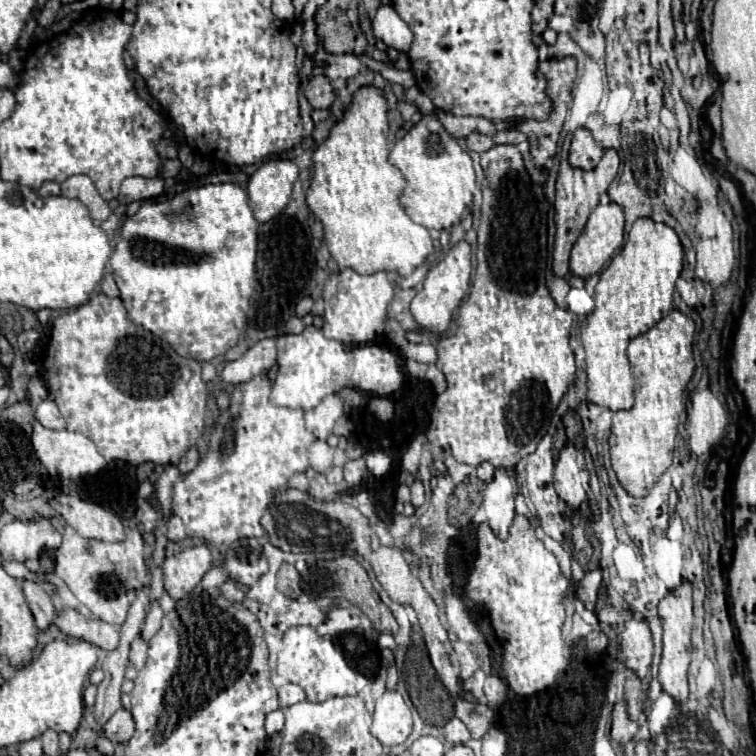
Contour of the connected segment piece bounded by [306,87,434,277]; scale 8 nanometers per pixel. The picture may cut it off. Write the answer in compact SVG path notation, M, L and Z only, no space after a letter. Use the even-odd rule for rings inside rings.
M362 87L344 113L344 119L336 123L330 131L330 137L314 153L314 177L310 191L306 195L310 211L324 225L324 241L332 259L342 269L354 269L356 273L368 275L378 271L396 271L400 277L408 277L416 267L420 267L428 255L434 251L432 237L426 227L414 223L400 203L402 189L406 185L404 175L398 167L388 163L390 149L396 140L389 139L388 105L386 99L374 87Z

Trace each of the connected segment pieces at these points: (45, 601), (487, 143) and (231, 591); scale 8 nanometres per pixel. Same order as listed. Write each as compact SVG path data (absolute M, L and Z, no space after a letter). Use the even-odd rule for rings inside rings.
M22 581L22 589L24 589L26 601L34 613L38 629L48 629L56 617L56 607L54 607L50 595L34 581Z
M470 133L470 135L466 137L466 145L468 145L468 149L470 149L470 151L482 153L482 151L490 149L490 147L494 145L494 141L492 141L492 137L482 135L482 133Z
M228 579L222 587L220 587L222 595L228 599L228 601L242 601L244 599L244 591L240 585L236 585L232 579Z

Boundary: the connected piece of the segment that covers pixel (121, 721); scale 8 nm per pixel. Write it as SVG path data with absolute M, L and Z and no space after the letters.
M118 709L102 725L102 735L108 737L112 743L126 745L130 741L130 737L134 735L134 719L132 719L132 713L126 711L126 709Z

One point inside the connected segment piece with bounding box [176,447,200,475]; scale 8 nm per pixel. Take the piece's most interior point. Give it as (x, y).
(190, 460)

